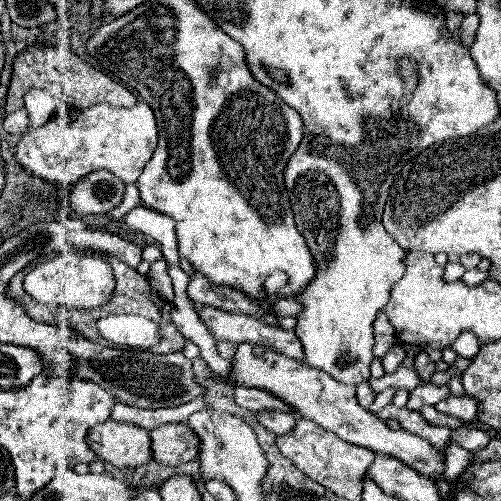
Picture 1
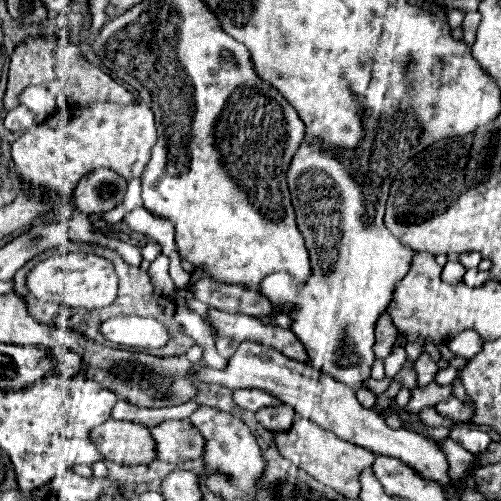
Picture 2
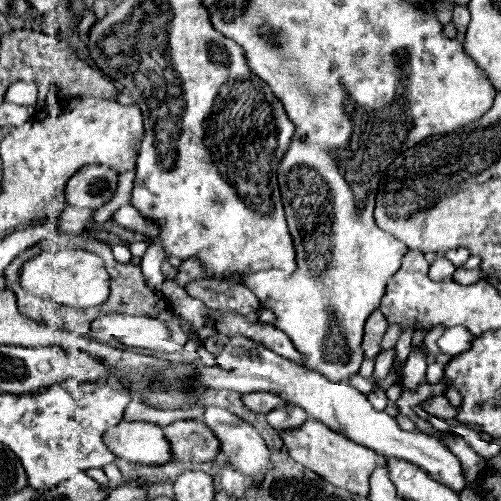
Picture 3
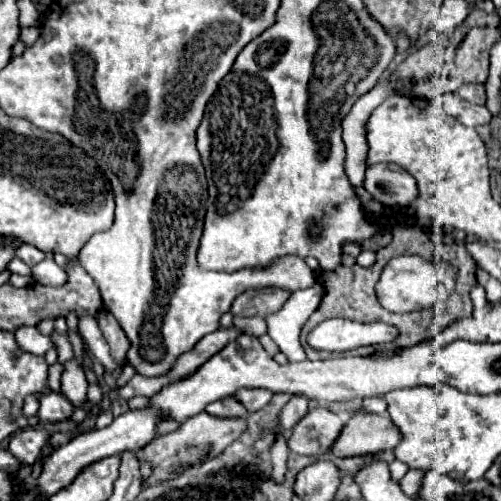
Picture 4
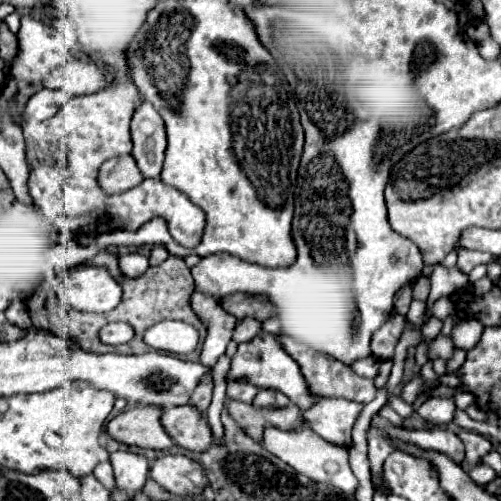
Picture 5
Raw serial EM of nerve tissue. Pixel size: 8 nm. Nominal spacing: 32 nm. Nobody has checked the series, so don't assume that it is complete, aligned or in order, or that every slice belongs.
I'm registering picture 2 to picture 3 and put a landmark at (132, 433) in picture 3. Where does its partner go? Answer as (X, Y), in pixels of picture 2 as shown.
(121, 430)

